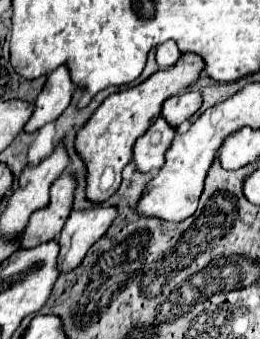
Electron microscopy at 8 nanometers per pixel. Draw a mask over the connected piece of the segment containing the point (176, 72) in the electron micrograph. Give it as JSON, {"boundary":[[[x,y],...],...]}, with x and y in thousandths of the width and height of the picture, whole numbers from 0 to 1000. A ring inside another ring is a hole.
{"boundary":[[[700,156],[692,180],[677,192],[662,192],[654,204],[608,204],[562,239],[408,286],[408,298],[369,322],[354,351],[338,351],[338,363],[292,398],[292,445],[315,457],[315,469],[331,475],[331,493],[338,493],[338,552],[331,552],[338,587],[400,593],[454,558],[462,528],[469,528],[462,522],[469,499],[508,469],[508,440],[515,440],[523,410],[569,386],[569,375],[592,363],[592,351],[615,345],[623,304],[646,286],[685,280],[708,263],[723,263],[769,221],[777,221],[777,168],[754,168],[746,156]],[[408,493],[438,499],[446,534],[415,563],[385,563],[385,516]]]}

